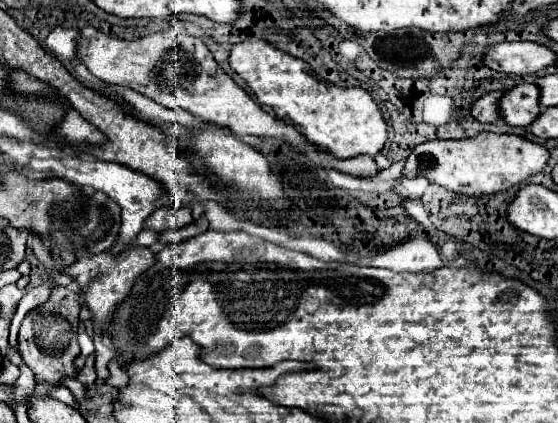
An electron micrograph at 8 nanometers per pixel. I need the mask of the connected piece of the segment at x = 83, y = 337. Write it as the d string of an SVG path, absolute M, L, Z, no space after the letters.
M80 321L80 335L78 335L78 343L80 343L80 347L82 347L82 355L80 355L80 359L78 359L78 369L82 369L82 365L84 365L86 357L94 351L94 343L92 343L92 339L90 339L88 331L86 331L84 321Z

